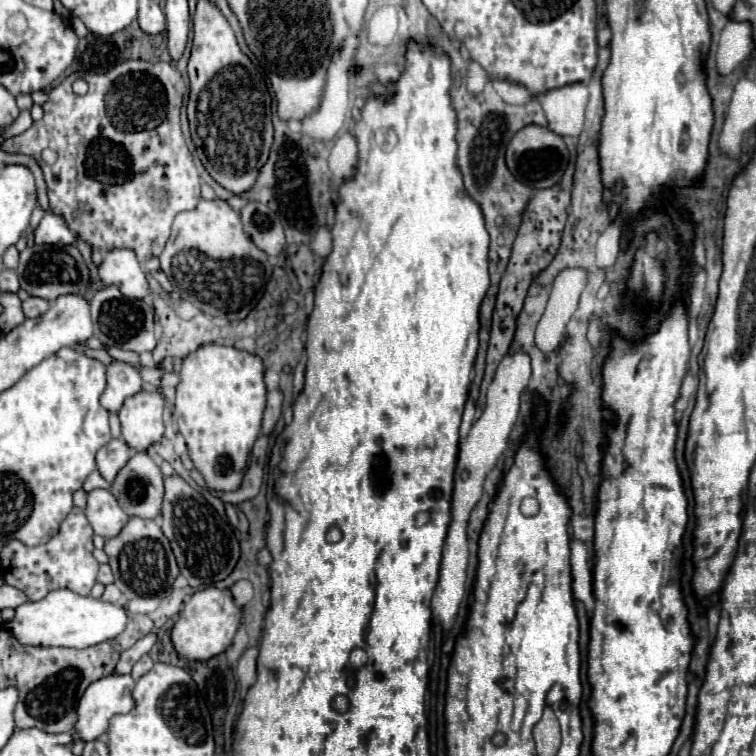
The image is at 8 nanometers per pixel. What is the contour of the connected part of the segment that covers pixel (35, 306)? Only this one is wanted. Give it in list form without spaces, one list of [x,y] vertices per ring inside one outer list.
[[[30,296],[28,300],[22,302],[22,308],[24,308],[24,316],[26,316],[26,318],[36,318],[36,316],[44,314],[44,312],[50,308],[50,304],[48,304],[46,300],[42,300],[42,298]]]

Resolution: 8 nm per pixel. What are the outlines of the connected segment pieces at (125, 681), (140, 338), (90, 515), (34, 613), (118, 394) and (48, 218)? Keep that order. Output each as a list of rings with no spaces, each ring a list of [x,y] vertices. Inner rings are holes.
[[[110,674],[92,682],[78,704],[78,722],[74,724],[74,740],[96,740],[108,730],[108,722],[116,714],[128,714],[134,708],[132,676]]]
[[[104,286],[94,294],[90,300],[92,322],[94,322],[94,336],[100,338],[108,346],[116,346],[122,350],[132,352],[152,352],[158,344],[154,332],[154,312],[144,300],[126,298],[116,286]]]
[[[92,490],[84,514],[94,528],[94,534],[100,534],[102,538],[116,536],[128,522],[128,514],[120,508],[110,490]]]
[[[60,588],[46,594],[38,602],[26,602],[16,608],[12,622],[4,626],[26,646],[66,646],[66,648],[90,648],[100,642],[116,638],[128,624],[128,610],[122,604],[80,596],[72,590]]]
[[[114,362],[108,366],[108,386],[100,398],[100,404],[110,412],[118,412],[128,396],[134,396],[142,390],[144,386],[140,372],[130,364]]]
[[[46,212],[46,216],[42,218],[42,222],[38,224],[34,232],[36,244],[66,246],[66,244],[74,244],[76,238],[78,236],[72,232],[72,228],[68,228],[68,222],[64,220],[64,216],[54,214],[54,212]]]

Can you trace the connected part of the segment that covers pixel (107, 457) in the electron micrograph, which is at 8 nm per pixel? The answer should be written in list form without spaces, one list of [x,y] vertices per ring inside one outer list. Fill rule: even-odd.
[[[114,438],[96,454],[98,472],[102,474],[102,478],[106,482],[112,484],[112,480],[116,478],[116,472],[120,472],[120,468],[124,468],[124,464],[130,460],[130,456],[132,456],[132,450],[128,448],[128,444],[122,438]]]

